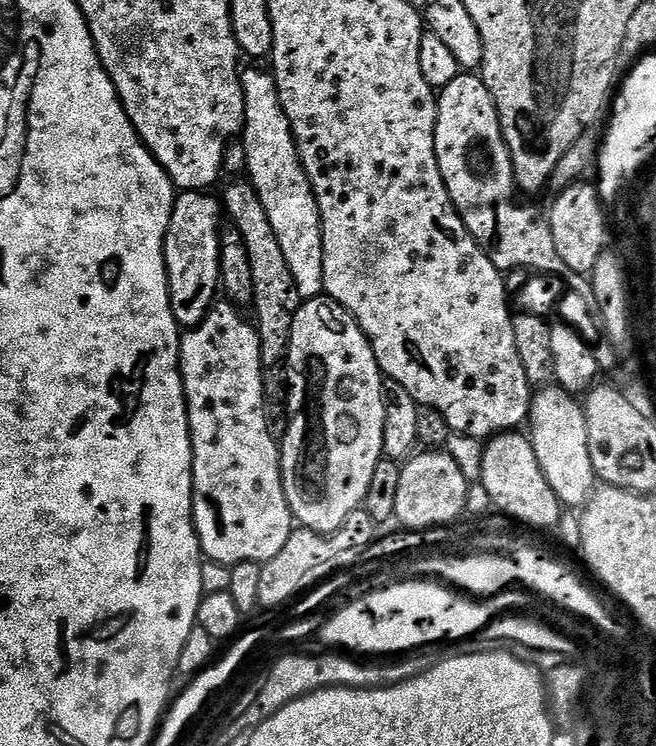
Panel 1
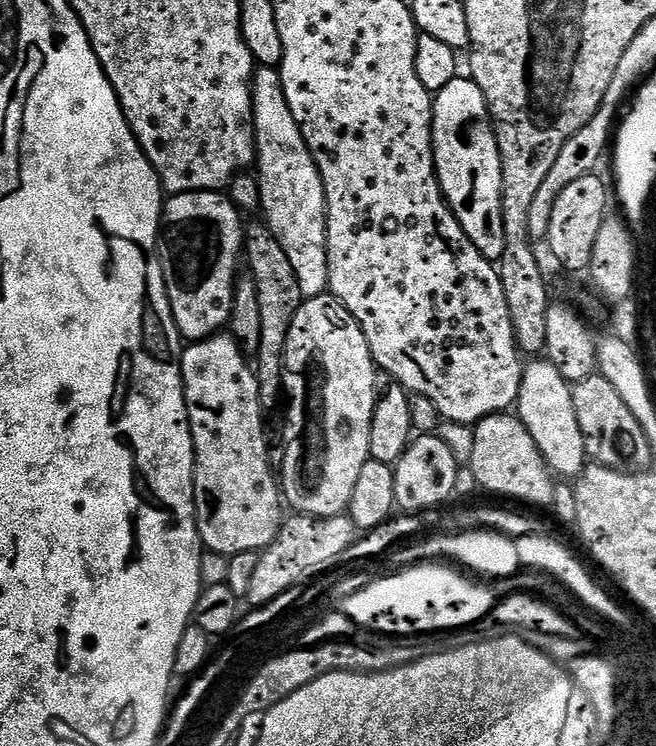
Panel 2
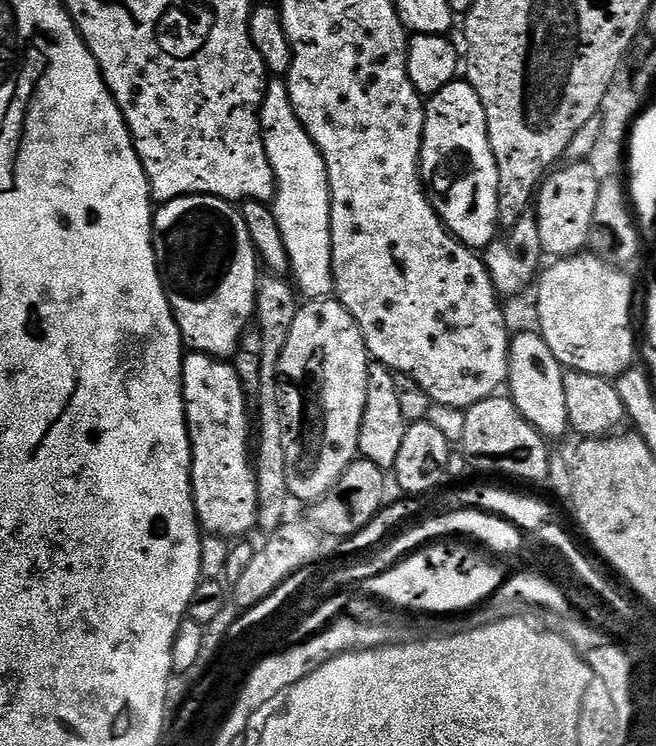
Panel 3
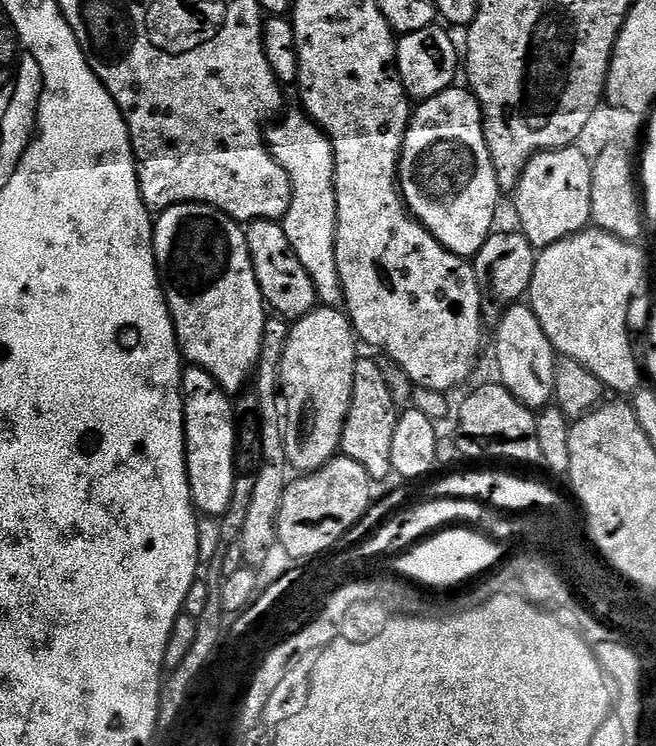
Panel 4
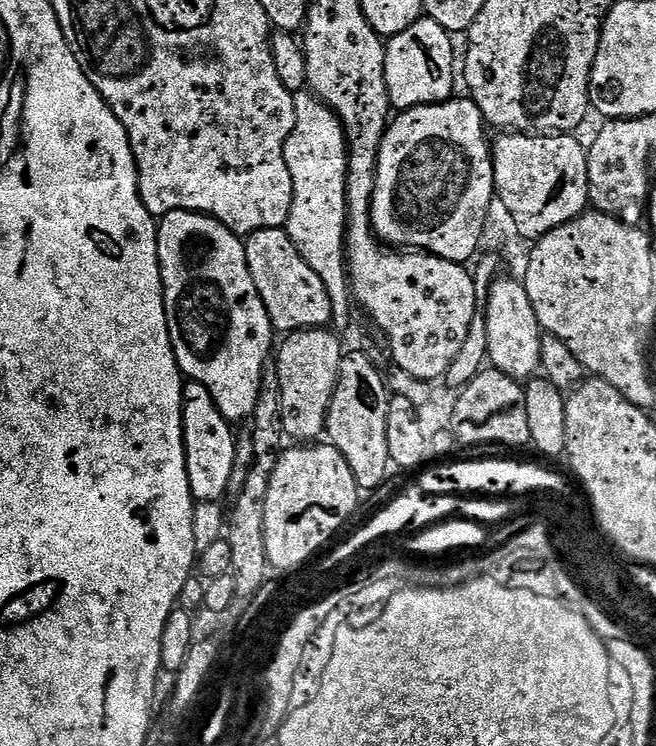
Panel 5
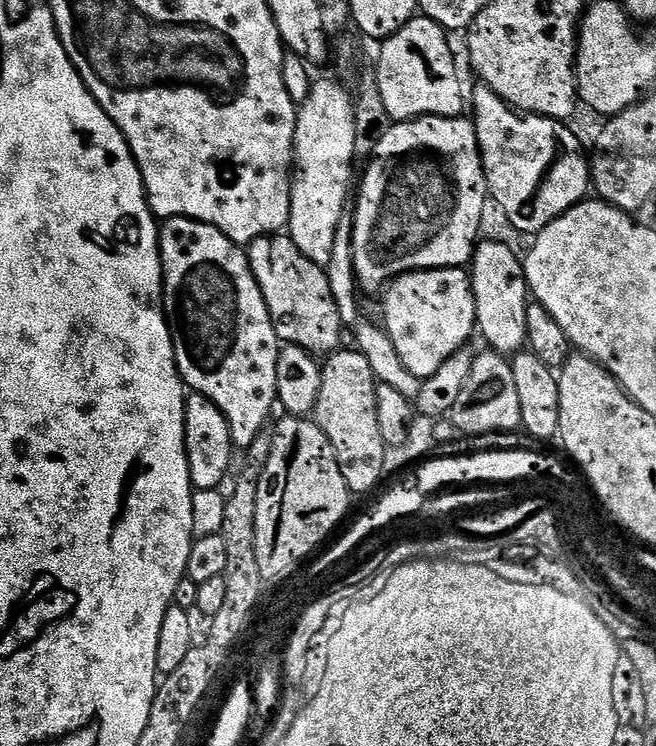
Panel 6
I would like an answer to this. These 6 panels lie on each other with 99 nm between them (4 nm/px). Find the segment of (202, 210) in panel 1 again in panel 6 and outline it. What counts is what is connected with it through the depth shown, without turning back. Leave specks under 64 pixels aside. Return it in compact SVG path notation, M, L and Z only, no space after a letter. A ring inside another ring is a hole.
M176 216L172 220L163 221L160 228L160 261L164 267L164 315L168 318L168 329L172 335L172 345L176 355L176 368L180 372L180 378L193 393L210 398L218 410L226 418L230 426L230 438L232 447L236 450L243 450L254 442L265 431L264 423L268 420L268 415L272 412L272 407L277 407L278 401L276 391L278 390L278 358L282 342L272 325L270 310L266 310L266 298L262 298L262 290L252 273L252 267L248 261L247 251L241 245L235 244L222 230L218 230L209 224L203 224L197 220L191 220L185 216Z

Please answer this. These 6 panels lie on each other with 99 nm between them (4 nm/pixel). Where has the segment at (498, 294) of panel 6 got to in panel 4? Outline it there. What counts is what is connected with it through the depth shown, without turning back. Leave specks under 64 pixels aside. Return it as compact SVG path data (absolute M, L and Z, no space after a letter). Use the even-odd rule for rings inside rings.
M515 303L504 312L501 322L494 329L496 342L494 349L498 352L499 366L502 369L502 385L528 408L543 410L553 403L554 366L558 353L552 347L546 330L538 322L527 303Z

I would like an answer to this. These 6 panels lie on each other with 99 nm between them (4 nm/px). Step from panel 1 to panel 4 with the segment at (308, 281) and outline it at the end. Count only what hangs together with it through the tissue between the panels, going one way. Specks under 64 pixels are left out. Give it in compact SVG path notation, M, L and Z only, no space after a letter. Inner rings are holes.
M287 112L283 113L281 124L273 123L266 132L267 146L282 170L286 170L292 187L290 210L282 221L286 238L290 238L290 246L294 246L294 254L298 254L298 262L306 266L306 274L310 274L314 282L317 301L326 308L340 308L344 303L344 291L336 261L334 150L328 135L308 117L307 112Z

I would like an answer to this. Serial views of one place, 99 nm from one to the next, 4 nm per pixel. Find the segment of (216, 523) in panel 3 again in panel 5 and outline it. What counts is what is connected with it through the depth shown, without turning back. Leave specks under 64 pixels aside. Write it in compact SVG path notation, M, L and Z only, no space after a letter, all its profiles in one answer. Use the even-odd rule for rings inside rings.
M191 382L185 383L184 386L182 422L184 423L184 457L193 501L223 501L224 491L232 480L232 471L238 468L233 425L220 413L218 406L214 406L214 398L210 398L210 390L206 390L206 386Z

